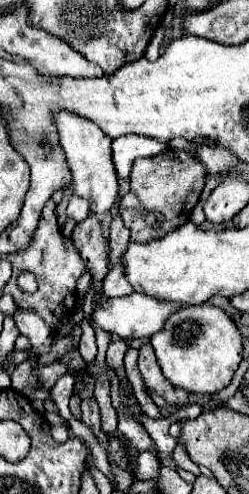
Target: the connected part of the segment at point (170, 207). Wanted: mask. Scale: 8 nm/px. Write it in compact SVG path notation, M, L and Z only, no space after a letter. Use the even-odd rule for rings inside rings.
M167 149L155 157L137 159L129 176L131 193L135 193L143 211L163 215L163 223L159 227L151 227L139 209L121 211L121 219L125 227L131 231L131 241L147 243L151 239L165 237L169 231L181 227L189 219L195 203L199 201L199 195L205 185L205 177L207 177L205 167L195 159L195 155L187 151ZM187 197L189 197L189 207L187 207Z

